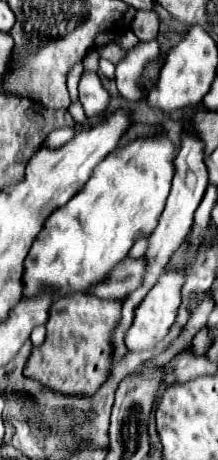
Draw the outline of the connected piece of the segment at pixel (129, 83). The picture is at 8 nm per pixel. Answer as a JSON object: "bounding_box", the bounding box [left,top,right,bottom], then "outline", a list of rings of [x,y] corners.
{"bounding_box":[115,41,161,101],"outline":[[[147,41],[139,43],[133,51],[127,53],[127,57],[117,65],[115,71],[115,81],[121,97],[127,101],[139,101],[143,99],[143,71],[149,63],[157,61],[161,55],[157,41]]]}

